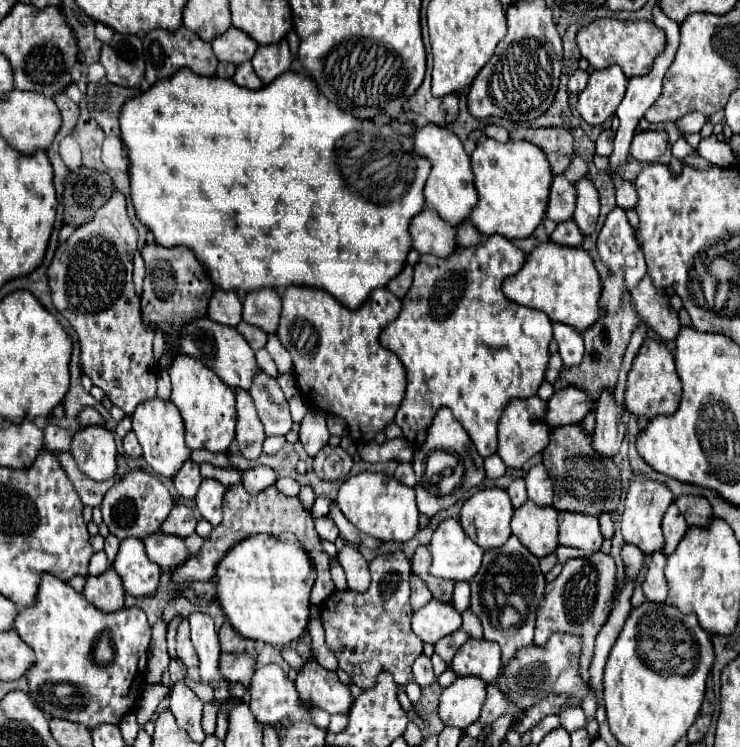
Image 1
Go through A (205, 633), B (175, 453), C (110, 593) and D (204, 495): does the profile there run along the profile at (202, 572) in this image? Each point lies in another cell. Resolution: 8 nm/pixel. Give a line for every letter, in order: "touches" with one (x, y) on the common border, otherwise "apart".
A: apart
B: apart
C: apart
D: touches (221, 509)

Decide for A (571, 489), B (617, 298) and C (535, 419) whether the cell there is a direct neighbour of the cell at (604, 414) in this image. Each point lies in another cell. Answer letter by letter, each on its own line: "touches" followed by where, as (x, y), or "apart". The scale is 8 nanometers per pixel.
A: touches (596, 450)
B: touches (602, 391)
C: apart

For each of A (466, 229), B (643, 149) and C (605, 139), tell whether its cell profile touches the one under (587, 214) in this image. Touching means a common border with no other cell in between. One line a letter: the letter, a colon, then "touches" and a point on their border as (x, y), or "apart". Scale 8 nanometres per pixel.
A: apart
B: apart
C: apart

